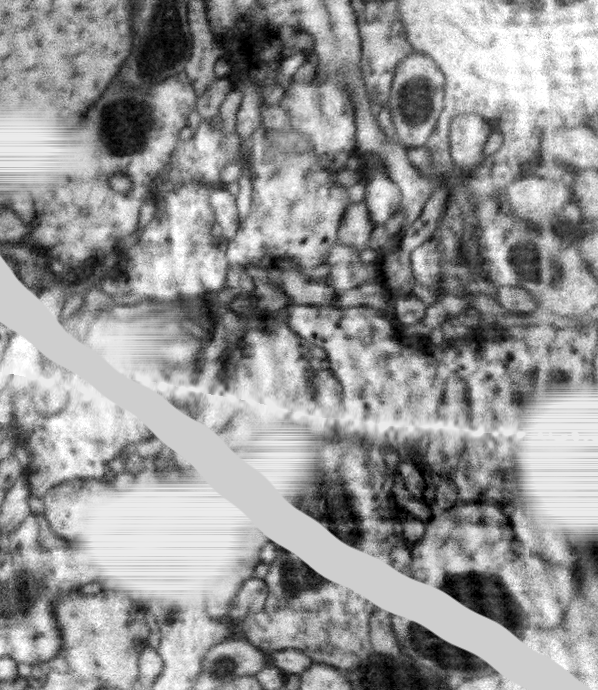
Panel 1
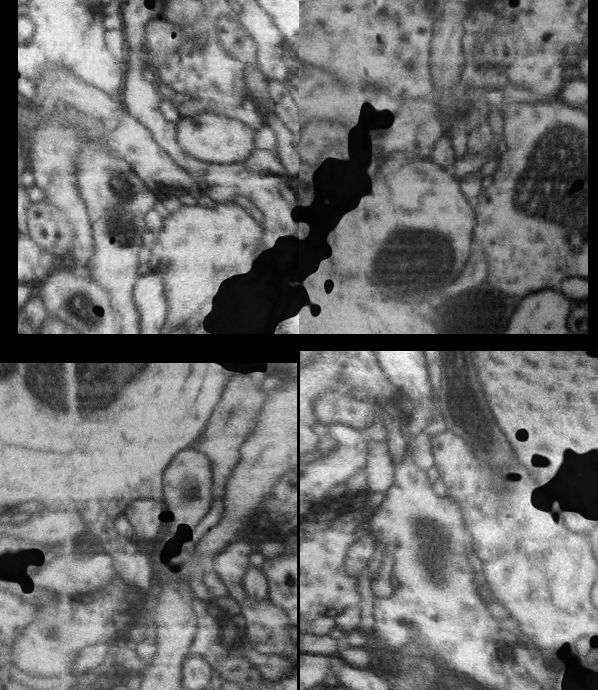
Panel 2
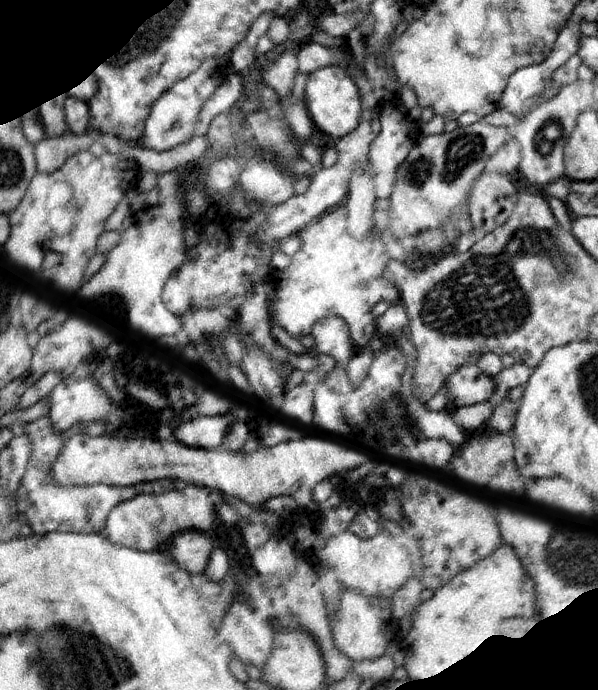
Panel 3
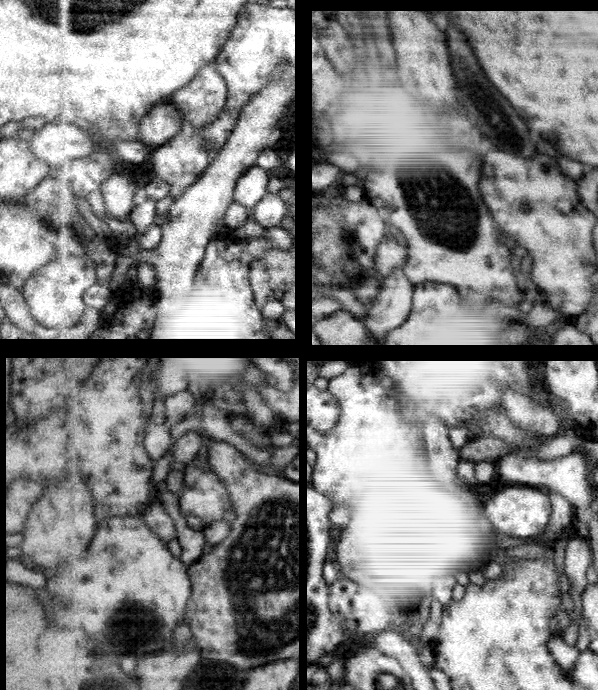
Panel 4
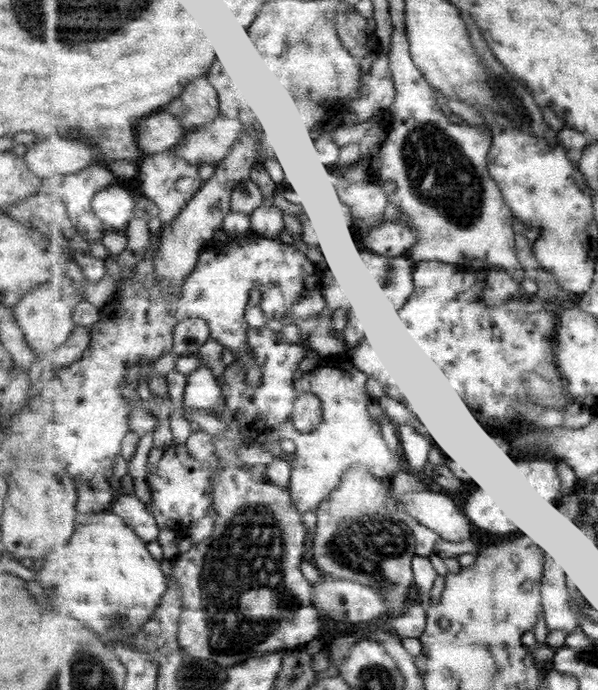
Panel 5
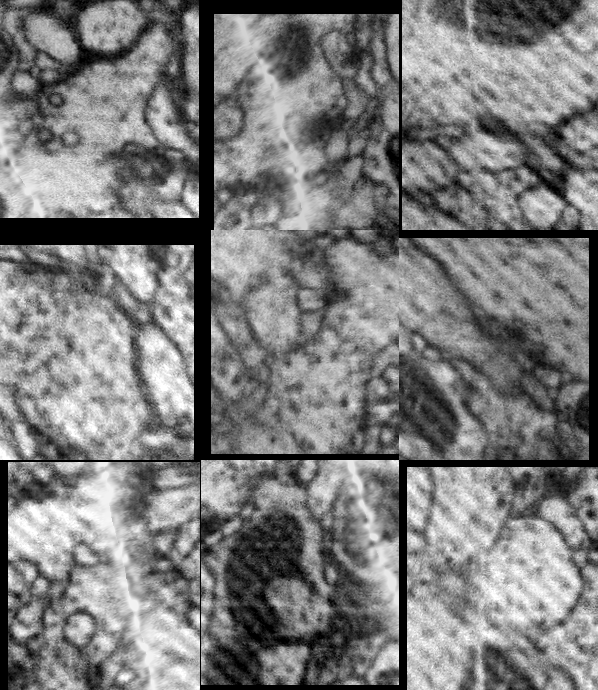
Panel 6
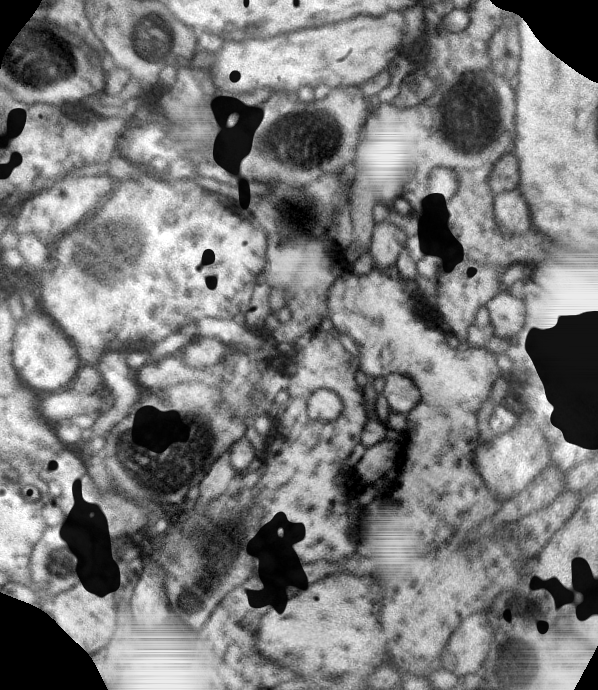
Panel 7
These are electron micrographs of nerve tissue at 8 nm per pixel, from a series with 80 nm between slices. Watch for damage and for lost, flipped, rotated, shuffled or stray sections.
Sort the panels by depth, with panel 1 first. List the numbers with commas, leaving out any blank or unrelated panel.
1, 2, 3, 4, 5, 6, 7

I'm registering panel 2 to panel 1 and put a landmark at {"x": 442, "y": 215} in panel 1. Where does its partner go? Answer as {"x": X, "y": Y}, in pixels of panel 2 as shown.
{"x": 165, "y": 583}

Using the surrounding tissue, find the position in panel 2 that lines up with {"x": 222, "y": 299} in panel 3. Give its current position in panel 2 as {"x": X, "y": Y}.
{"x": 384, "y": 662}

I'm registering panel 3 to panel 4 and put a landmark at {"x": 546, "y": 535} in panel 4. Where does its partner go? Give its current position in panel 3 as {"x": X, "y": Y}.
{"x": 339, "y": 61}

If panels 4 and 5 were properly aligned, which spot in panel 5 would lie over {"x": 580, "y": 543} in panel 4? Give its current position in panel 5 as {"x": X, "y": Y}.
{"x": 587, "y": 517}

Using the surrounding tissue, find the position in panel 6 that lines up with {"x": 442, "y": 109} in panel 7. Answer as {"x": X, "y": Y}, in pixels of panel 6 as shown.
{"x": 314, "y": 64}

